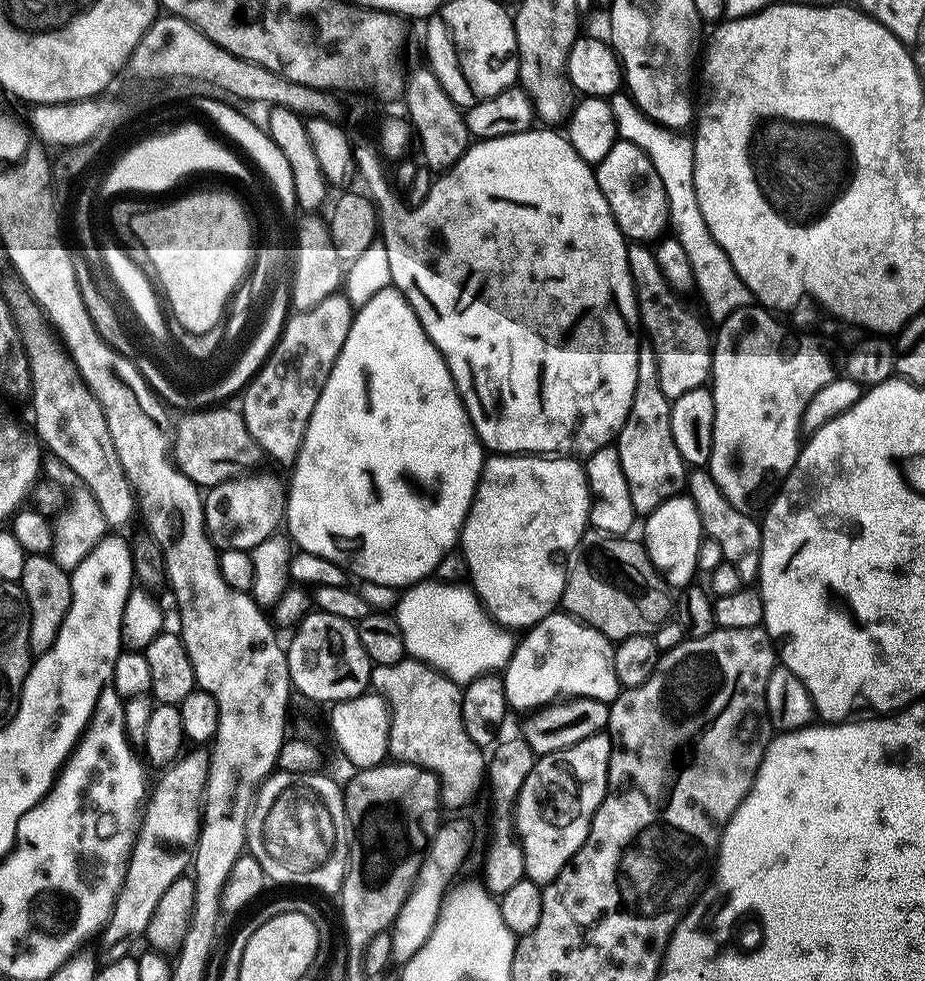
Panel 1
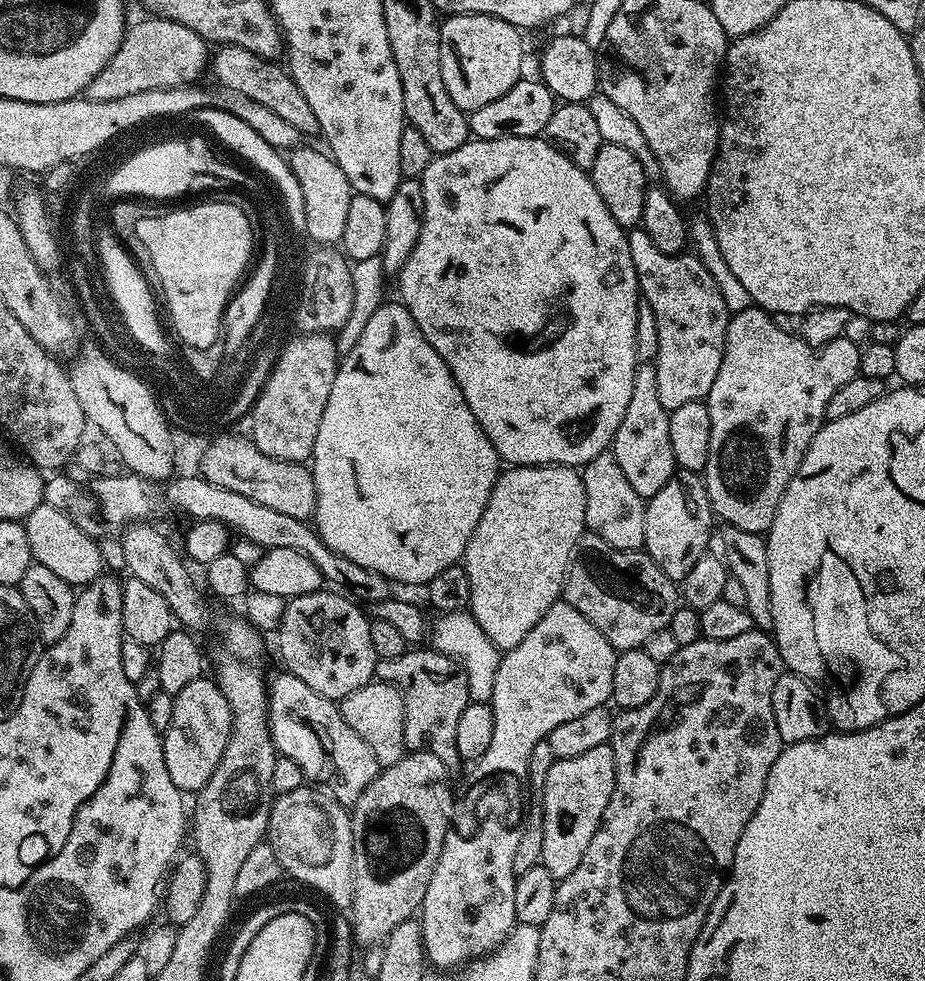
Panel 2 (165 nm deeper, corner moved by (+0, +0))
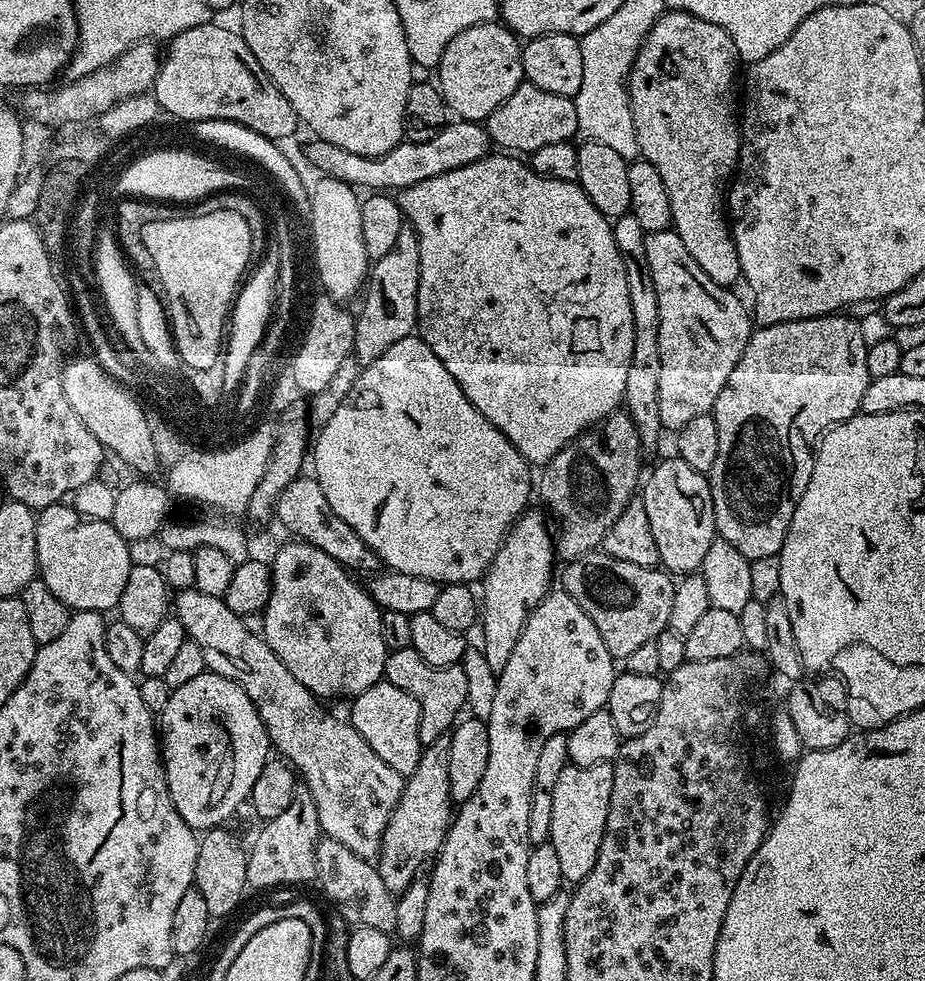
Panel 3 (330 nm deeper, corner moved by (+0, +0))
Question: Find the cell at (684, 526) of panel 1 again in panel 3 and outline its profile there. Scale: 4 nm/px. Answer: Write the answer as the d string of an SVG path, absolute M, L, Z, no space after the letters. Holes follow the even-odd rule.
M669 456L669 460L662 461L649 476L647 473L642 484L642 499L646 506L646 518L650 518L650 534L654 534L663 571L681 577L702 568L706 552L718 533L709 477L694 470L694 466L686 466L680 456Z

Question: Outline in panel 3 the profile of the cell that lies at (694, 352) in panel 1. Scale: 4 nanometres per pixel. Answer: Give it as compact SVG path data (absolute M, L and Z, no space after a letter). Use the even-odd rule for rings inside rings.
M676 232L647 233L646 262L650 262L650 278L654 278L654 291L658 294L658 358L662 362L662 374L658 378L660 426L675 434L686 422L711 413L718 394L722 394L722 386L726 386L726 378L730 378L734 366L738 366L738 358L742 358L742 350L746 350L746 342L754 331L754 320L732 288L718 286L718 282L694 262Z

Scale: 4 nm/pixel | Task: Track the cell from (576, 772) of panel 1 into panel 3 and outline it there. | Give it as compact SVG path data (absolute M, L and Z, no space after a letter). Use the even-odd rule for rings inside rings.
M569 763L562 770L558 782L554 782L552 801L554 810L550 814L550 843L558 854L565 881L579 882L594 870L598 850L602 846L606 814L610 810L610 790L614 786L612 764L582 766Z

